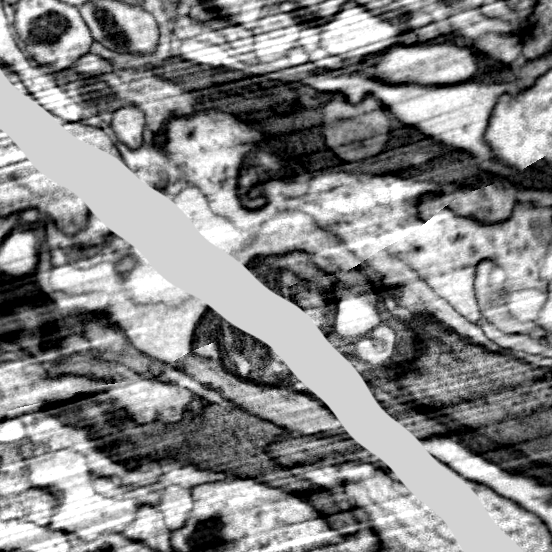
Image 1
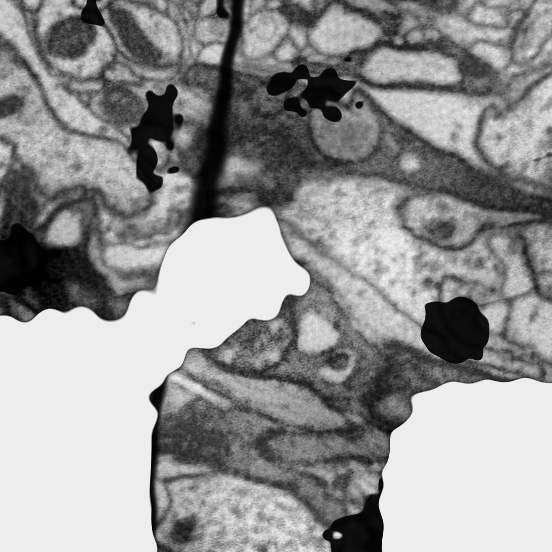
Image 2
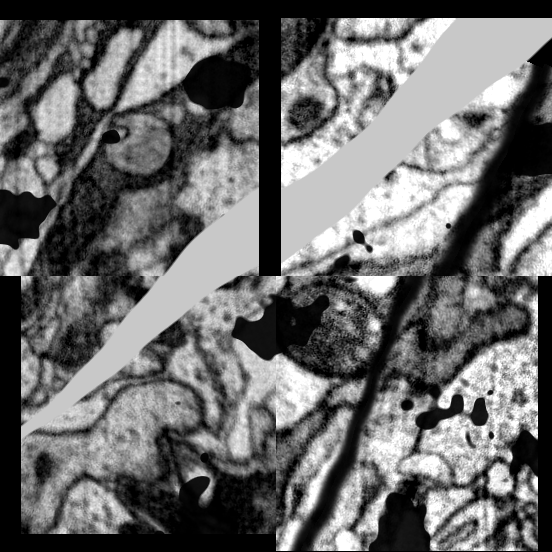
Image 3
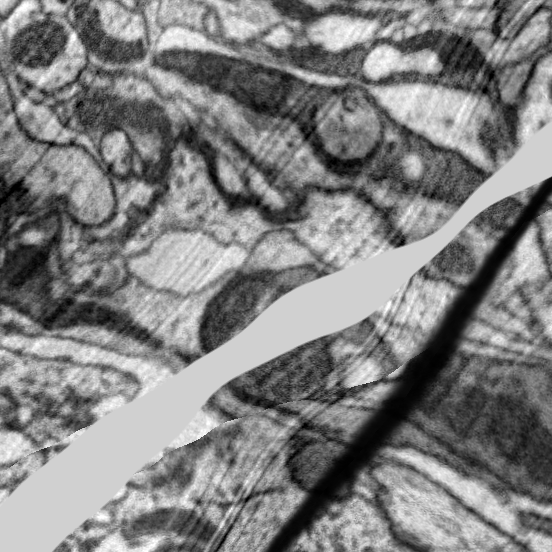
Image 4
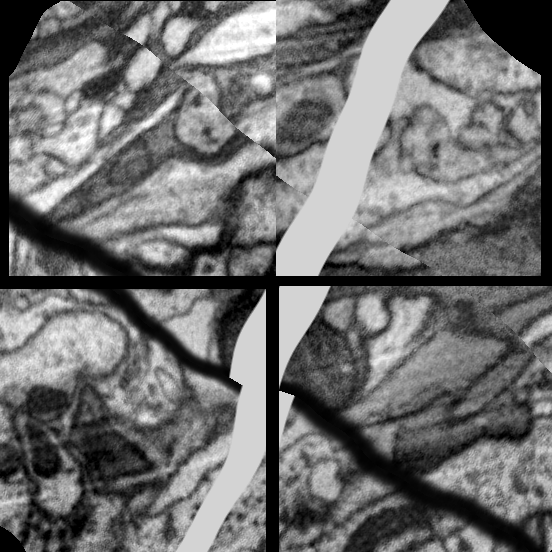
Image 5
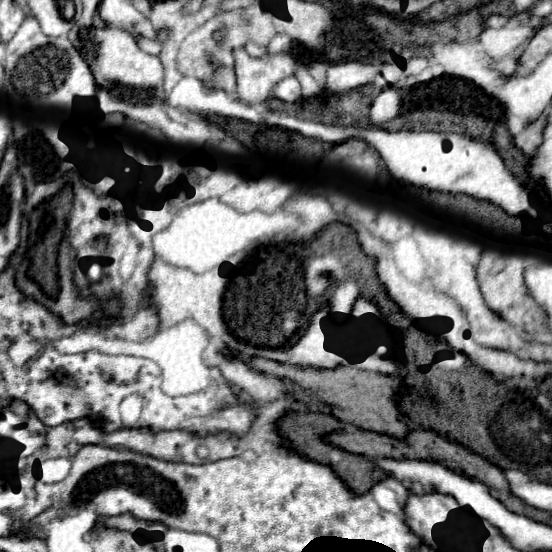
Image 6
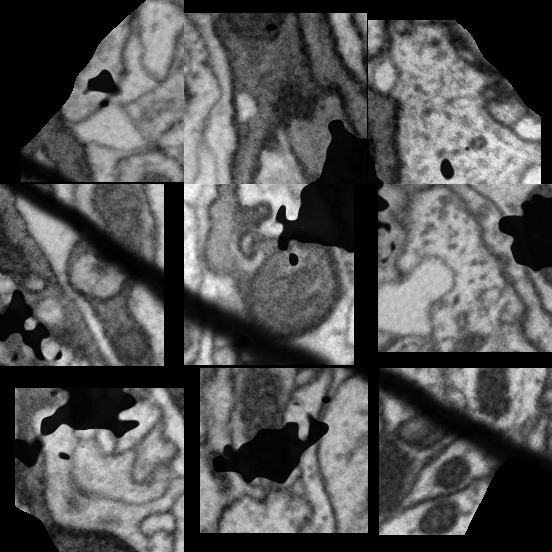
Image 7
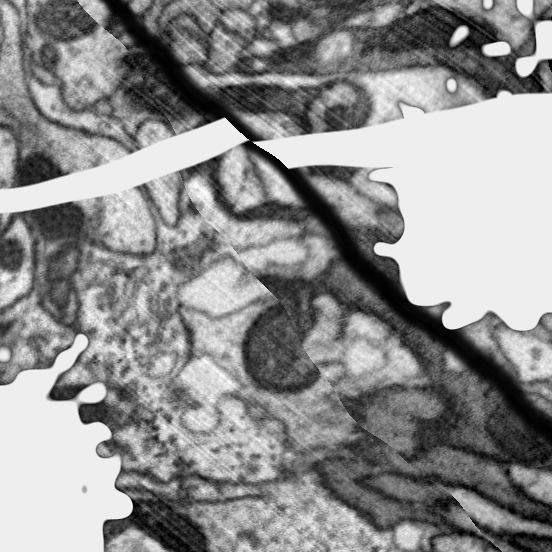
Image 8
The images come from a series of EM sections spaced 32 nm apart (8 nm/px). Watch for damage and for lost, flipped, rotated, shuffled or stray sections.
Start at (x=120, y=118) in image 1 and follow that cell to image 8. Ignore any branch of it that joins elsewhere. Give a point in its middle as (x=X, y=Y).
(x=163, y=183)

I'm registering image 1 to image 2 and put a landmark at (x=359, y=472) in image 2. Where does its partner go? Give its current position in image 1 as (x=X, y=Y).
(x=372, y=481)

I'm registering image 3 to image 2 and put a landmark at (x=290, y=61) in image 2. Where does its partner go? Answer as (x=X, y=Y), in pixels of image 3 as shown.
(x=60, y=168)

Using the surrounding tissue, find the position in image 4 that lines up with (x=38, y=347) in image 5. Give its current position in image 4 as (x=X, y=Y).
(x=48, y=156)

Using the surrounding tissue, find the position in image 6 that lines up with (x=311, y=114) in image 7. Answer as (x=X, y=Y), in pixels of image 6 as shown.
(x=404, y=408)

